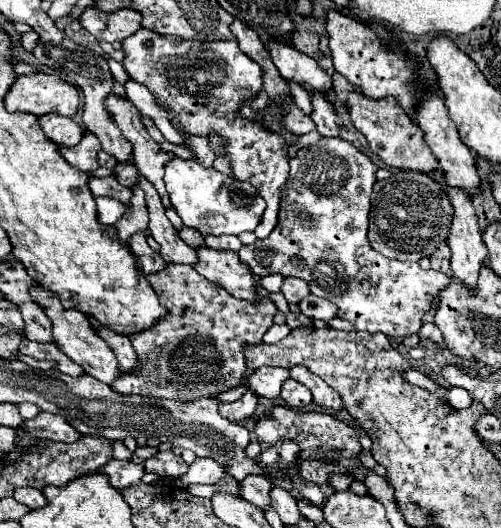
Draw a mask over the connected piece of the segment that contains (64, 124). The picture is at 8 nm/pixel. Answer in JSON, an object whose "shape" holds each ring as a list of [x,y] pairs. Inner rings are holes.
{"shape":[[[41,115],[39,125],[41,125],[45,137],[49,141],[53,141],[55,145],[73,147],[83,137],[83,127],[77,121],[63,117],[63,115]]]}

